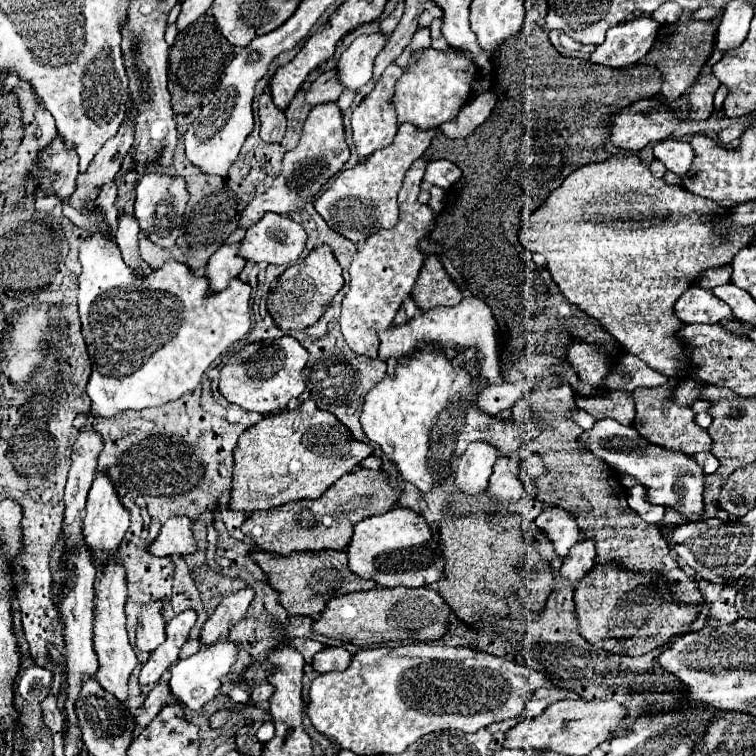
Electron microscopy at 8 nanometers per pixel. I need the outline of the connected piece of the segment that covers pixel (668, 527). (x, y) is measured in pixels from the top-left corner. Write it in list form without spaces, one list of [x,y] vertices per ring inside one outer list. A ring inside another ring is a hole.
[[[667,507],[667,509],[665,509],[665,525],[663,525],[663,529],[659,529],[661,535],[663,535],[663,537],[669,535],[669,531],[673,531],[677,525],[681,525],[683,519],[685,519],[685,515],[681,515],[679,511]]]

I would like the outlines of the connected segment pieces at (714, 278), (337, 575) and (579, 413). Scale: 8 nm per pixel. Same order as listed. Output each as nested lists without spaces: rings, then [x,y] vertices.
[[[723,265],[723,267],[715,267],[715,269],[709,269],[701,275],[701,279],[697,281],[699,287],[705,287],[705,289],[713,289],[717,285],[725,285],[731,281],[731,265]]]
[[[257,551],[251,553],[253,561],[267,573],[267,581],[279,591],[279,601],[287,609],[289,615],[307,615],[317,619],[319,613],[325,611],[327,603],[333,597],[341,597],[355,591],[371,591],[377,587],[377,583],[369,579],[361,579],[355,575],[347,565],[347,553],[345,551],[309,551],[309,553],[291,553],[287,557],[281,557],[277,553],[265,553]]]
[[[575,407],[575,409],[571,411],[571,419],[573,419],[581,429],[589,429],[589,427],[595,423],[595,419],[593,419],[587,411],[583,411],[583,409],[579,409],[579,407]]]

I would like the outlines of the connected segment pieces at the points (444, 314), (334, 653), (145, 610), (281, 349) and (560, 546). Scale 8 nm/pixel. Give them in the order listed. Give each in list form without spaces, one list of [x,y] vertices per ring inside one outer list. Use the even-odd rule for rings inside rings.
[[[467,297],[455,307],[433,307],[429,311],[421,311],[411,321],[405,321],[401,325],[391,325],[389,329],[377,331],[379,335],[379,357],[401,357],[413,351],[421,343],[437,343],[441,349],[477,349],[481,357],[481,375],[487,379],[487,383],[501,381],[499,373],[499,339],[497,339],[497,321],[491,313],[491,309],[477,297]]]
[[[325,647],[313,657],[313,669],[319,673],[331,673],[331,671],[345,671],[351,663],[351,653],[343,647]]]
[[[163,599],[145,603],[139,611],[137,627],[137,649],[155,651],[165,641],[165,619],[163,619]]]
[[[283,335],[275,341],[249,343],[219,371],[219,391],[229,403],[235,403],[245,411],[257,411],[261,415],[283,411],[291,399],[297,399],[305,391],[301,371],[307,359],[309,353],[305,347],[289,335]]]
[[[547,507],[539,517],[537,517],[537,527],[549,535],[549,539],[555,545],[555,551],[559,557],[567,557],[569,549],[573,543],[579,541],[579,527],[573,515],[561,507]]]

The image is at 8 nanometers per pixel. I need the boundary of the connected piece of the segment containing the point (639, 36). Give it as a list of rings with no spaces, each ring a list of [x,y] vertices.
[[[639,17],[607,31],[605,43],[597,45],[591,61],[613,69],[623,69],[639,63],[653,47],[659,23],[651,17]]]

